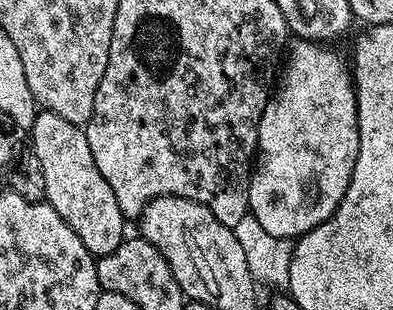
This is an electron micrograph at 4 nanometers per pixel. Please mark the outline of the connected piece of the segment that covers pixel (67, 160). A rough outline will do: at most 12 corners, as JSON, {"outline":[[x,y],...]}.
{"outline":[[41,109],[32,150],[48,205],[93,256],[126,219],[87,133]]}

